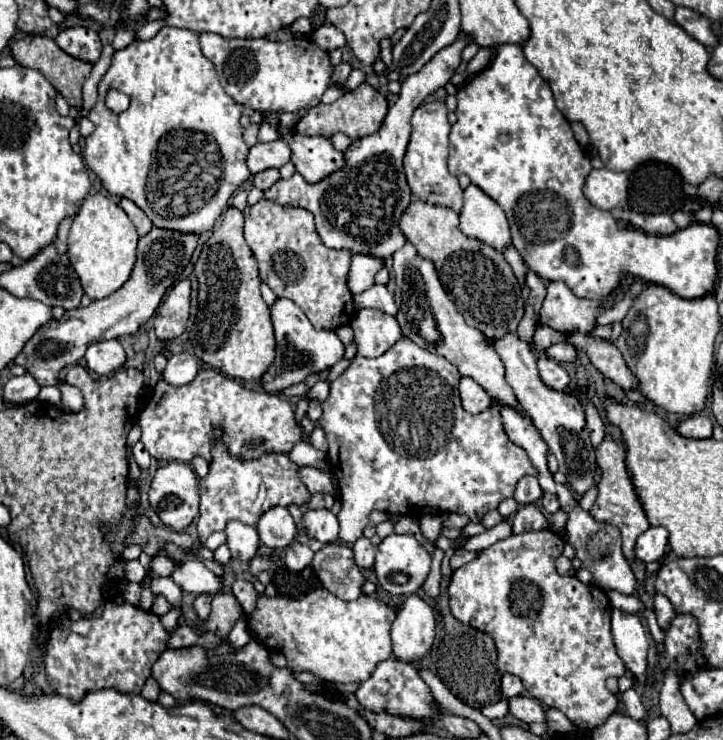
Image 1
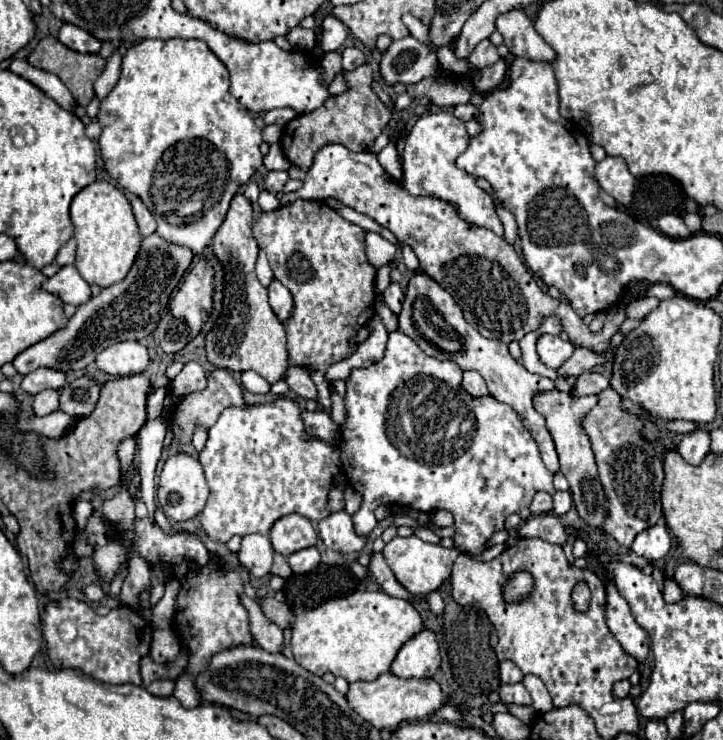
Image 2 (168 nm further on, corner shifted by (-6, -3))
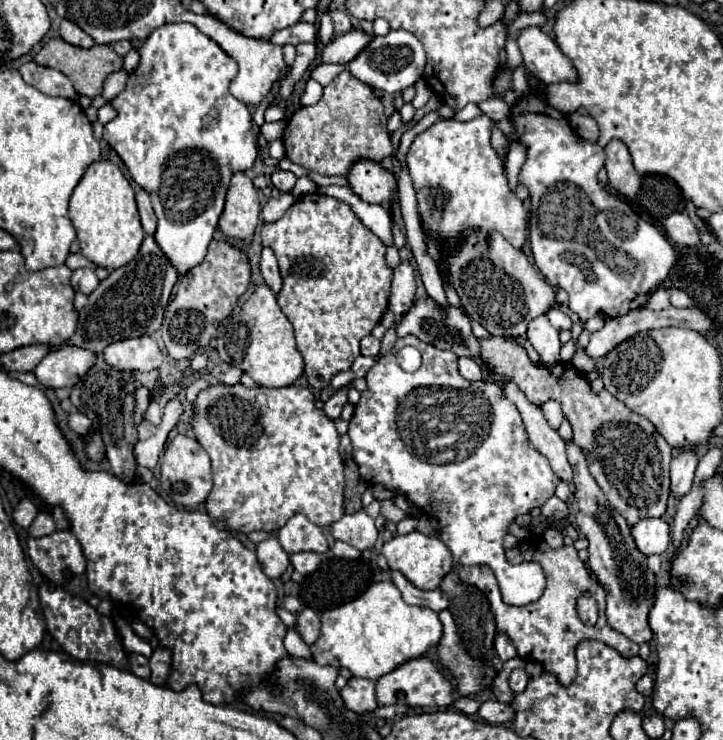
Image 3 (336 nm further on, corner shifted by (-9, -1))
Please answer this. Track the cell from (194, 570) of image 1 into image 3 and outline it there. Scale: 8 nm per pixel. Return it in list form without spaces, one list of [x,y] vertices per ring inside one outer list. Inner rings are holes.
[[[286,628],[284,648],[286,648],[288,654],[294,656],[294,658],[306,658],[306,660],[310,660],[310,648],[304,644],[304,640],[296,634],[294,628]]]

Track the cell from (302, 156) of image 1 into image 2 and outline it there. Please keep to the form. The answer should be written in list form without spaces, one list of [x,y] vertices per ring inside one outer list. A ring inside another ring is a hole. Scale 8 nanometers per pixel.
[[[341,144],[321,148],[315,154],[315,164],[305,176],[303,188],[295,192],[295,198],[317,202],[337,198],[373,218],[379,226],[391,230],[401,244],[413,248],[421,262],[421,270],[455,298],[465,320],[485,338],[497,338],[509,344],[521,340],[527,332],[537,330],[547,316],[557,316],[563,330],[569,334],[571,344],[605,352],[613,332],[627,318],[623,308],[611,308],[605,314],[603,330],[593,334],[567,302],[555,300],[539,288],[533,274],[527,272],[523,260],[507,240],[495,236],[489,228],[465,224],[455,208],[443,200],[411,196],[403,184],[393,184],[393,180],[385,176],[385,168],[377,164],[377,156],[371,152],[351,152]]]

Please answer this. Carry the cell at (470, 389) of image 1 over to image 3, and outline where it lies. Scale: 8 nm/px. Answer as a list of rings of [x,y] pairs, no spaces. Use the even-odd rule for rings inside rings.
[[[460,358],[458,366],[460,366],[460,374],[466,380],[470,380],[470,382],[482,380],[482,368],[480,368],[480,364],[476,360],[472,360],[472,358]]]

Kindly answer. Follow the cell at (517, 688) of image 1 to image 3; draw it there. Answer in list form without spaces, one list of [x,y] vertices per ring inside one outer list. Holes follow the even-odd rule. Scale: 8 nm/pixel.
[[[498,634],[498,636],[496,636],[496,640],[494,640],[494,648],[496,648],[496,654],[500,656],[502,662],[512,660],[512,658],[518,658],[516,648],[514,648],[512,642],[508,640],[508,636],[504,636],[504,634]]]

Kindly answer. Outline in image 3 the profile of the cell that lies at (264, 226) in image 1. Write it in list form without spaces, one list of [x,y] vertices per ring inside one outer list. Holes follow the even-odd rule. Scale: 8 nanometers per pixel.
[[[318,192],[300,196],[280,220],[264,224],[262,244],[272,248],[278,258],[284,278],[278,304],[296,330],[296,346],[304,358],[304,378],[312,388],[322,390],[336,372],[350,370],[354,358],[360,356],[360,340],[372,332],[388,306],[392,270],[384,260],[386,246],[362,226],[348,204]]]

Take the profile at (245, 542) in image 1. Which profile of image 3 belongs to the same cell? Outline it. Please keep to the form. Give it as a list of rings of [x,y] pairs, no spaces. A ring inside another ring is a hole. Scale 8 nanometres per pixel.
[[[266,538],[260,544],[256,544],[256,556],[258,556],[258,564],[264,570],[264,574],[268,578],[280,578],[280,574],[286,570],[286,566],[290,564],[288,554],[282,550],[280,542],[276,538]]]

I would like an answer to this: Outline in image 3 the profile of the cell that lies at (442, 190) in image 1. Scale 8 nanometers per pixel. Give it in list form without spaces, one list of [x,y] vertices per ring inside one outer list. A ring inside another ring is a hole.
[[[484,114],[470,122],[442,120],[442,122],[432,124],[428,130],[420,132],[414,138],[414,142],[406,154],[406,164],[410,168],[414,190],[418,196],[418,210],[420,210],[422,226],[434,234],[432,240],[426,238],[428,254],[434,260],[438,260],[442,248],[448,248],[448,246],[460,242],[460,238],[464,238],[464,230],[468,230],[468,228],[476,228],[482,242],[486,240],[488,232],[492,232],[492,230],[500,232],[516,248],[522,248],[522,244],[526,240],[526,222],[528,222],[526,208],[516,198],[516,194],[512,194],[508,188],[502,162],[500,162],[498,154],[494,152],[494,148],[490,146],[490,128],[492,128],[492,120]],[[436,192],[440,192],[440,194],[436,194]],[[432,196],[438,196],[438,202],[430,202]]]

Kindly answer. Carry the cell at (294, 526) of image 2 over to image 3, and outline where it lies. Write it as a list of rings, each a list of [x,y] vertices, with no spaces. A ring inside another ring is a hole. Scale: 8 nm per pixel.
[[[296,514],[292,516],[284,528],[276,532],[276,538],[280,540],[282,548],[288,554],[310,550],[310,552],[326,552],[328,542],[320,526],[312,524],[306,514]]]

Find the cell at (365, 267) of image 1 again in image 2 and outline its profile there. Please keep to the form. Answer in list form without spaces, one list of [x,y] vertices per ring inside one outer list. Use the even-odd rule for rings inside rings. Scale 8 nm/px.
[[[367,232],[365,236],[367,236],[367,256],[375,268],[381,268],[395,258],[397,246],[385,240],[379,232]]]

